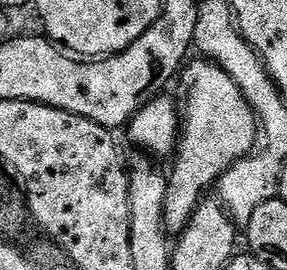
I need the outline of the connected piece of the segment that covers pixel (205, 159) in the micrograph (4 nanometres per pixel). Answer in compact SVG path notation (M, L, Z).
M202 58L196 60L187 63L180 76L180 82L186 88L186 102L182 104L177 148L172 158L174 164L167 173L166 200L163 202L164 228L172 236L178 236L188 228L190 218L205 195L204 190L213 187L221 174L227 172L237 160L243 160L255 148L258 140L255 116L237 84L211 61Z

